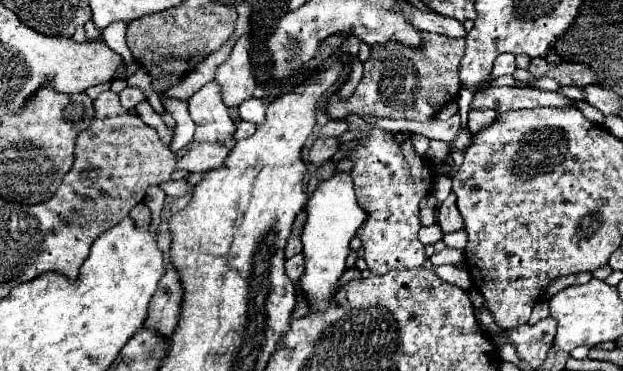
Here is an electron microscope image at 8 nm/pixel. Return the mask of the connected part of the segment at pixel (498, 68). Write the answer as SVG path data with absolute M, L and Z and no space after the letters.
M499 55L495 59L495 65L493 65L493 75L495 77L501 77L501 75L511 75L515 71L515 55Z

